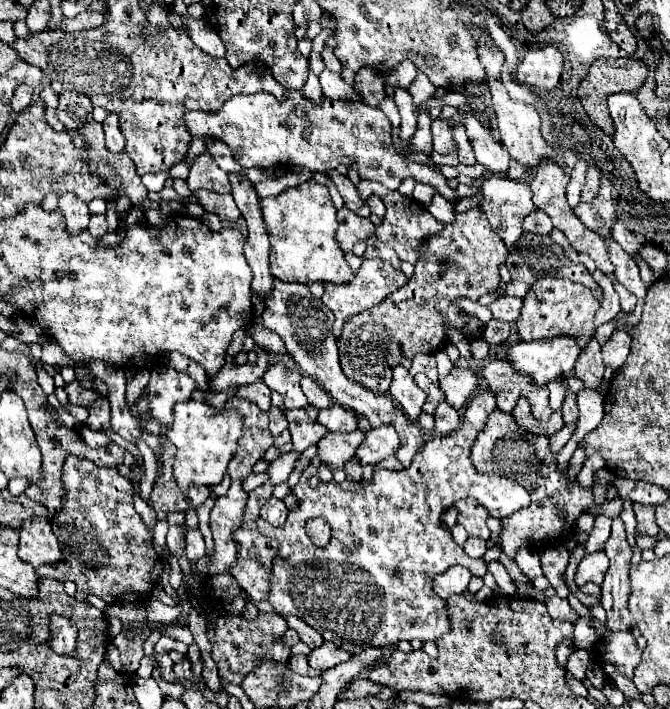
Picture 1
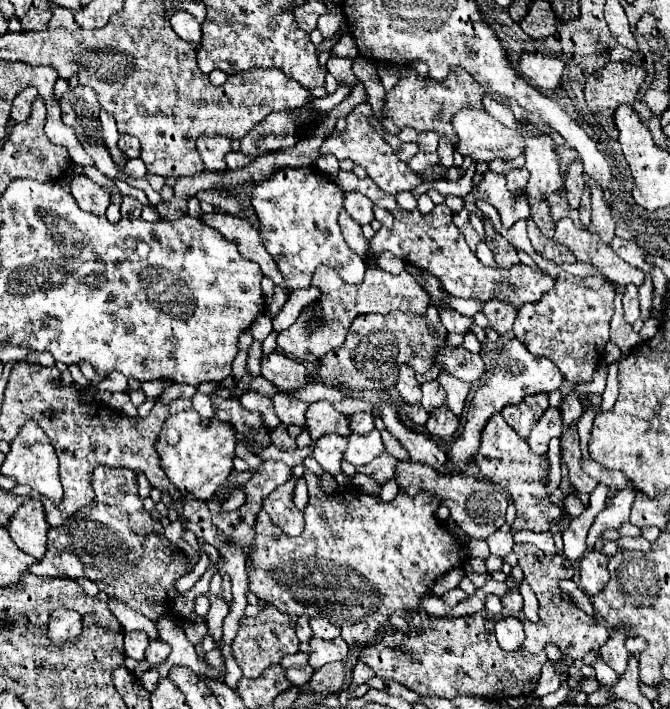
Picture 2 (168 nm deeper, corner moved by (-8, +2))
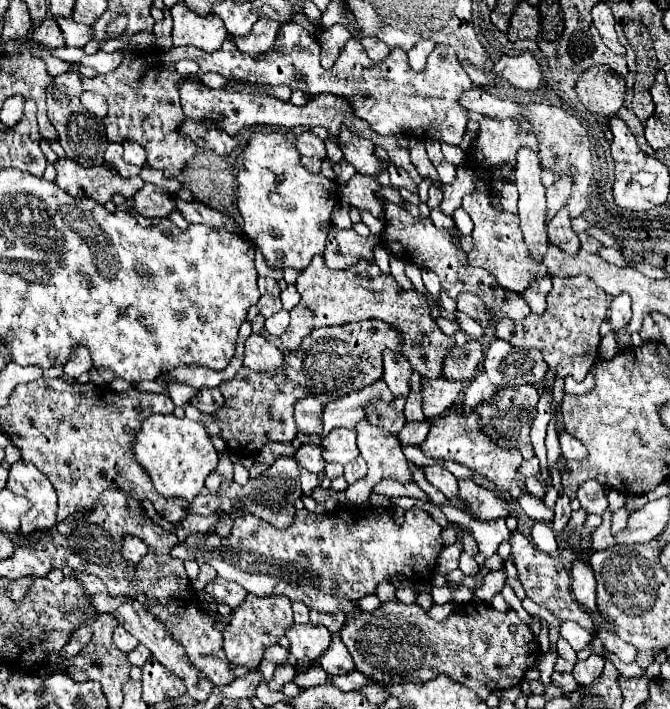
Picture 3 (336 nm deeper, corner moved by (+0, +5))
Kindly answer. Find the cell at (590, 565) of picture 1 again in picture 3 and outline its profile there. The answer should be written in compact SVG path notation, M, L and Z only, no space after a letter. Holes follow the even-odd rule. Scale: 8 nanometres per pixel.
M576 563L572 567L572 593L580 605L584 605L590 613L598 613L596 609L596 579L586 563Z

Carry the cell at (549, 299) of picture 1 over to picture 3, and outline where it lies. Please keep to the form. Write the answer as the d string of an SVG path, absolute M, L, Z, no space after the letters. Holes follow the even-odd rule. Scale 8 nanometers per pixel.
M554 277L554 289L548 295L548 307L544 315L530 313L524 321L512 321L508 317L496 321L496 339L508 341L516 347L536 347L544 355L544 361L558 377L572 375L582 381L598 359L600 325L608 315L608 295L594 285L588 277Z

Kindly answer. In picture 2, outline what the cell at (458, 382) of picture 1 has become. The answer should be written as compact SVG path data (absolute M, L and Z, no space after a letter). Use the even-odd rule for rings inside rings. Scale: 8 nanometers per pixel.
M444 370L440 372L438 382L446 390L446 406L456 416L460 416L460 412L464 408L464 402L466 402L466 396L470 392L470 384L464 382L464 380L456 380L456 376L448 376L448 372L444 372Z

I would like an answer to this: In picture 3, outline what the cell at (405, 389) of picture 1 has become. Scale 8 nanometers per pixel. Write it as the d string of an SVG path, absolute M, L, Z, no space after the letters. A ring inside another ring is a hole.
M386 349L384 351L384 373L382 373L382 379L388 383L390 391L396 397L410 393L410 387L408 387L410 375L412 375L412 367L408 365L408 361L402 355Z

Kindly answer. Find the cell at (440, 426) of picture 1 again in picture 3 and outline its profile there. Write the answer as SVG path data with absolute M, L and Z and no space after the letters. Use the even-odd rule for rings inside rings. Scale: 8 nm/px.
M428 421L406 423L406 425L398 431L396 437L402 441L402 445L414 445L414 447L418 447L418 445L426 439L428 429L430 429L430 423L428 423Z

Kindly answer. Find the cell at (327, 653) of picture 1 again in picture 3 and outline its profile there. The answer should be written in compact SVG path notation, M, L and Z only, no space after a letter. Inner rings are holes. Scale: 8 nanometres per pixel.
M294 623L288 629L286 637L290 639L290 653L296 659L310 657L312 661L316 661L318 655L322 655L330 645L330 633L322 625L314 627L310 623L306 623L306 625L296 625Z

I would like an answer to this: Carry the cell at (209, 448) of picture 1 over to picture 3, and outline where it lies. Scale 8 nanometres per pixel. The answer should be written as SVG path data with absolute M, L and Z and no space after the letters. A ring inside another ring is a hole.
M150 415L142 421L142 429L134 439L134 459L146 469L156 491L170 499L180 497L192 501L204 493L206 477L216 469L218 451L214 449L210 435L202 423L176 415Z

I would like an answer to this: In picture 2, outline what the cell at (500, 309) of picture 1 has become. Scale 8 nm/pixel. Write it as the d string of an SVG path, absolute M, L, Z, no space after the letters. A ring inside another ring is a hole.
M488 300L484 304L484 310L482 310L488 320L490 320L490 326L498 332L498 334L504 334L512 328L514 320L516 320L516 312L518 308L512 308L510 304L504 304L502 300Z

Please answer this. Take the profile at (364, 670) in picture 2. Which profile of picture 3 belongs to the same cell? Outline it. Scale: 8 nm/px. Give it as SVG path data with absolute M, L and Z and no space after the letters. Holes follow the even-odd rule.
M338 633L332 635L332 643L318 657L318 663L328 675L346 675L346 673L350 673L354 669L354 661L352 661L352 657L350 657L350 653L348 653L348 649L342 643Z

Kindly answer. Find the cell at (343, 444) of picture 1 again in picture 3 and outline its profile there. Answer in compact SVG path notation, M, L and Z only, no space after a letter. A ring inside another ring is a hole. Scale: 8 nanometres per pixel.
M312 443L300 445L300 449L296 451L294 459L314 475L324 471L324 465L326 465L324 459L322 459L322 445L312 445Z

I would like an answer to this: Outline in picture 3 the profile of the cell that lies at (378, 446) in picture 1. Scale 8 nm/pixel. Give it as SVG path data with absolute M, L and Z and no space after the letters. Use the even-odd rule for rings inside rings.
M332 429L328 437L322 439L322 447L324 447L322 453L324 461L332 461L340 465L354 461L360 455L356 447L356 433L352 429Z

